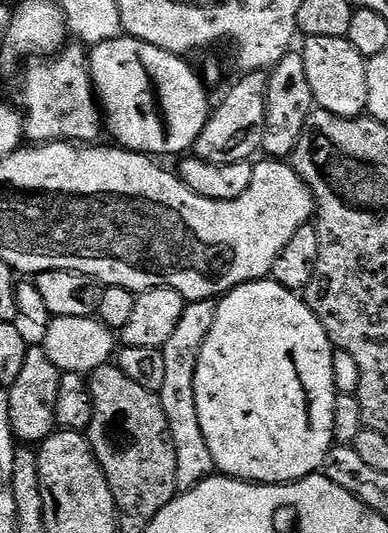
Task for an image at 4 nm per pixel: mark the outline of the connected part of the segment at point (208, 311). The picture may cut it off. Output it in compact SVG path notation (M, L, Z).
M214 300L186 302L183 317L179 317L179 325L175 325L175 333L171 333L170 339L161 348L165 372L163 389L159 394L169 426L169 439L175 449L175 481L178 492L195 489L195 485L210 478L215 471L211 449L207 449L207 437L203 437L203 429L199 425L199 409L195 409L195 369L203 341L207 341L207 333L211 333L216 312L217 303Z

